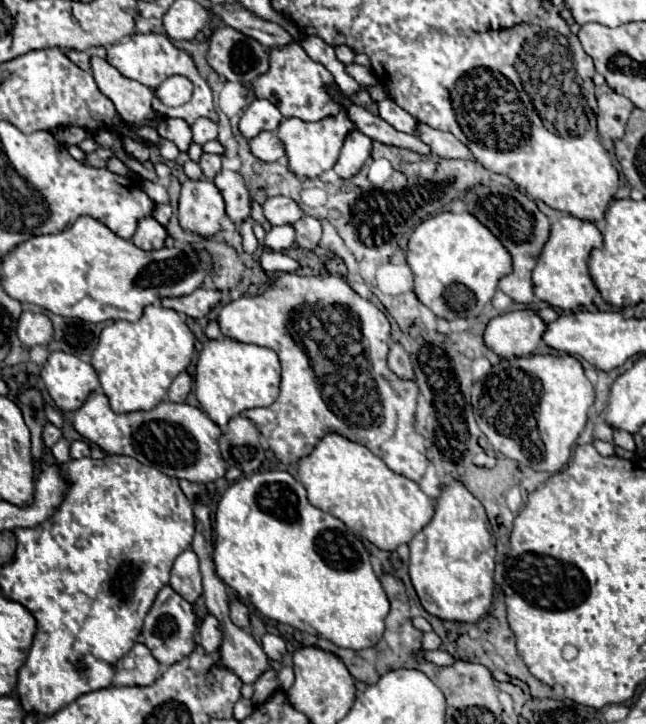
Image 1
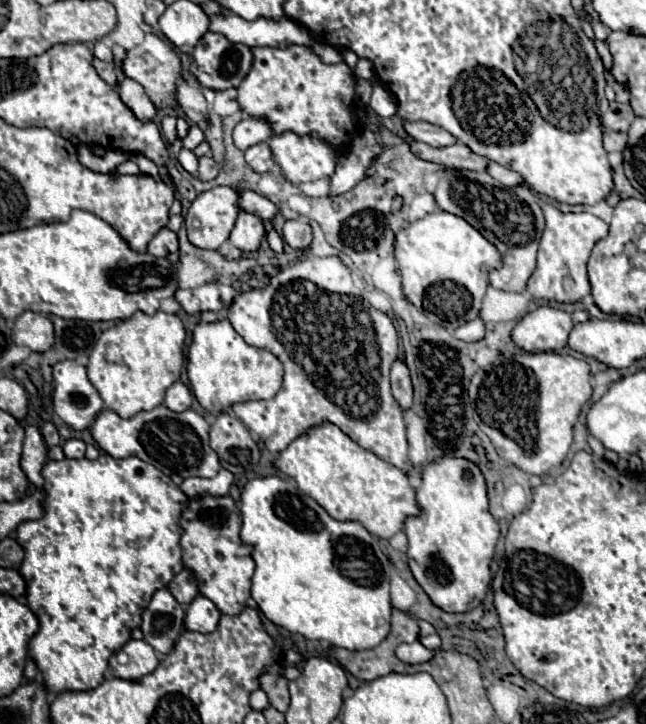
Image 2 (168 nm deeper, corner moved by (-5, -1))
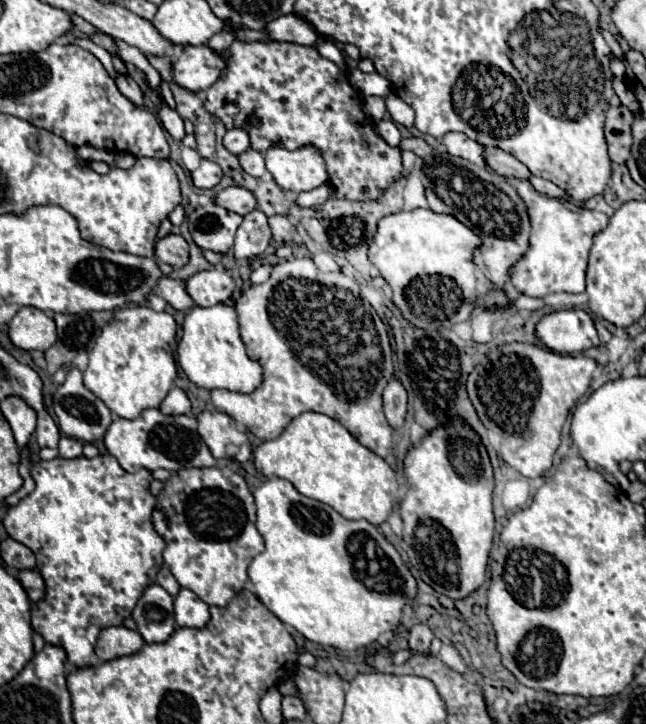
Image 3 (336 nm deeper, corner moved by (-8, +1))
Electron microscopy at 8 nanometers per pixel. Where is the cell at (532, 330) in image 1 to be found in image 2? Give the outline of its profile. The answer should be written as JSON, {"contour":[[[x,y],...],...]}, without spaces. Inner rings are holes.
{"contour":[[[540,306],[528,312],[512,330],[512,342],[526,350],[526,352],[546,352],[546,350],[560,350],[566,346],[568,334],[572,330],[570,314]]]}

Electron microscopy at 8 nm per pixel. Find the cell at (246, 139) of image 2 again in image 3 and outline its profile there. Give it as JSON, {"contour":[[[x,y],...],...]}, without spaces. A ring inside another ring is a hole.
{"contour":[[[233,128],[233,130],[229,130],[225,136],[223,136],[223,146],[231,152],[231,154],[241,154],[241,152],[245,152],[247,148],[249,148],[249,136],[247,136],[247,132],[245,130],[241,130],[241,128]]]}

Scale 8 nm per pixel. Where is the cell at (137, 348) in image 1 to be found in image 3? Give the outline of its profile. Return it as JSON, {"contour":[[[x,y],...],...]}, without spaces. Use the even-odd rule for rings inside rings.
{"contour":[[[145,306],[117,310],[113,320],[101,329],[89,352],[89,364],[83,372],[85,386],[99,400],[103,400],[105,406],[119,418],[137,418],[143,410],[157,408],[161,400],[167,396],[167,392],[173,388],[173,382],[177,378],[177,366],[175,366],[175,358],[171,350],[175,334],[177,334],[177,324],[173,316],[169,316],[167,312],[155,312]]]}

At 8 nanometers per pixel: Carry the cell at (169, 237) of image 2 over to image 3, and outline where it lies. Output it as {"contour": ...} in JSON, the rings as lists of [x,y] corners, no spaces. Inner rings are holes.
{"contour":[[[169,234],[169,236],[165,236],[163,240],[157,242],[155,258],[159,262],[171,264],[173,268],[183,268],[189,260],[189,244],[185,242],[183,236]]]}

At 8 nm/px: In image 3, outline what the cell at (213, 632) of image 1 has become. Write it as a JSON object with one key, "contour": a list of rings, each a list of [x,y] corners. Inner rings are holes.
{"contour":[[[187,588],[179,590],[179,594],[173,600],[173,606],[175,606],[175,620],[179,626],[203,628],[209,622],[209,606]]]}

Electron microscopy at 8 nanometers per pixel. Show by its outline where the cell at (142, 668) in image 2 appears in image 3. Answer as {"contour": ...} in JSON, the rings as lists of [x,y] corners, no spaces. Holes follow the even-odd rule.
{"contour":[[[109,626],[109,628],[101,628],[95,644],[95,654],[101,662],[105,662],[123,654],[129,656],[141,650],[143,644],[145,642],[141,634],[137,634],[135,630],[129,630],[125,626]]]}

